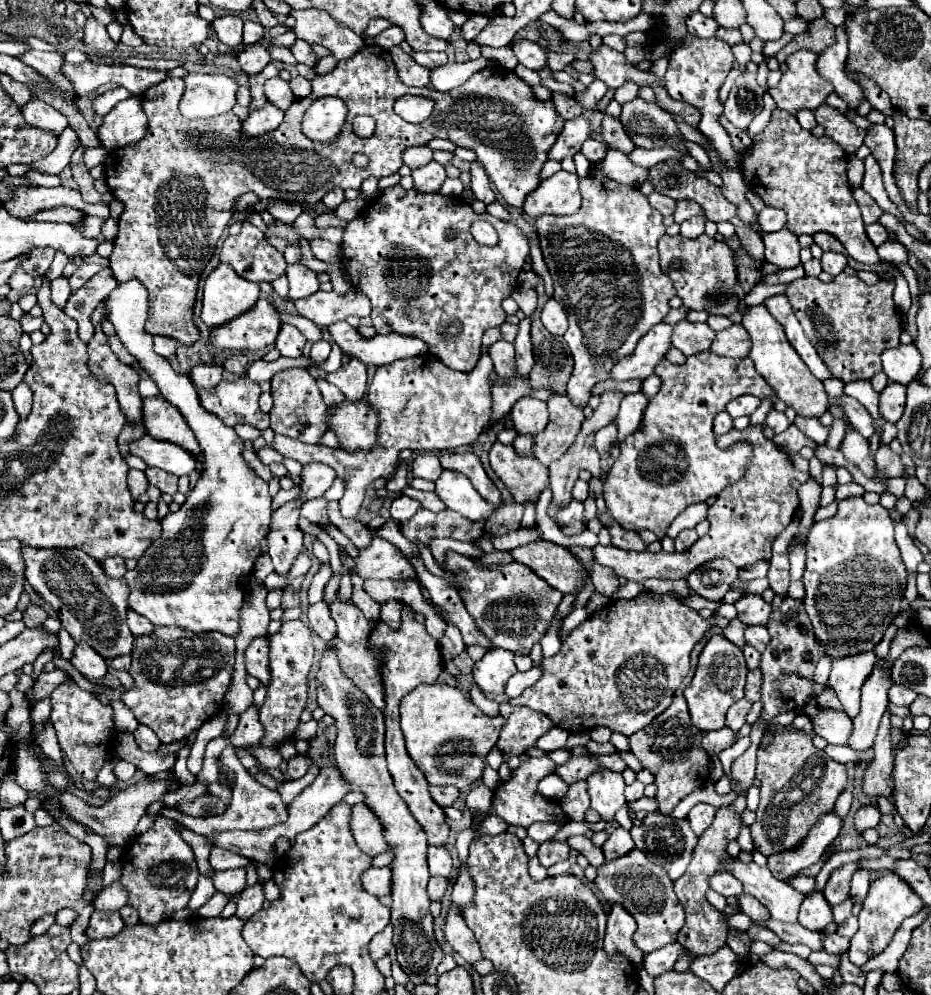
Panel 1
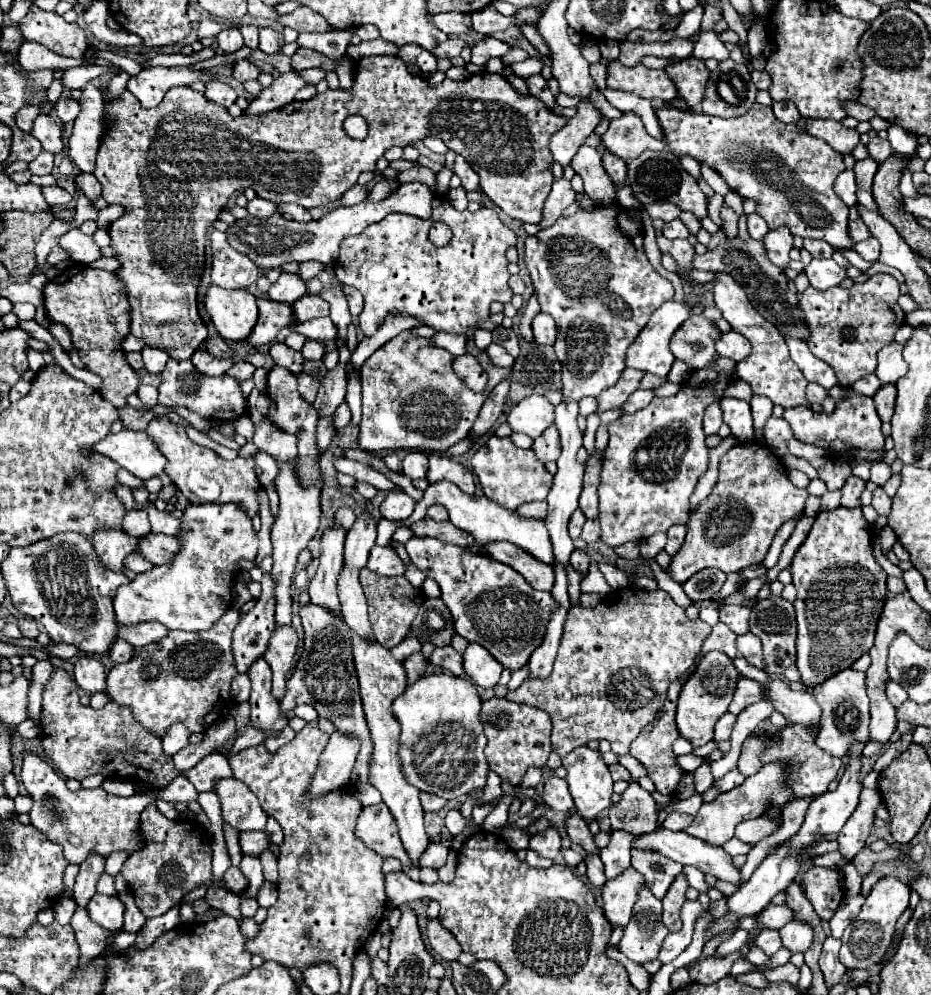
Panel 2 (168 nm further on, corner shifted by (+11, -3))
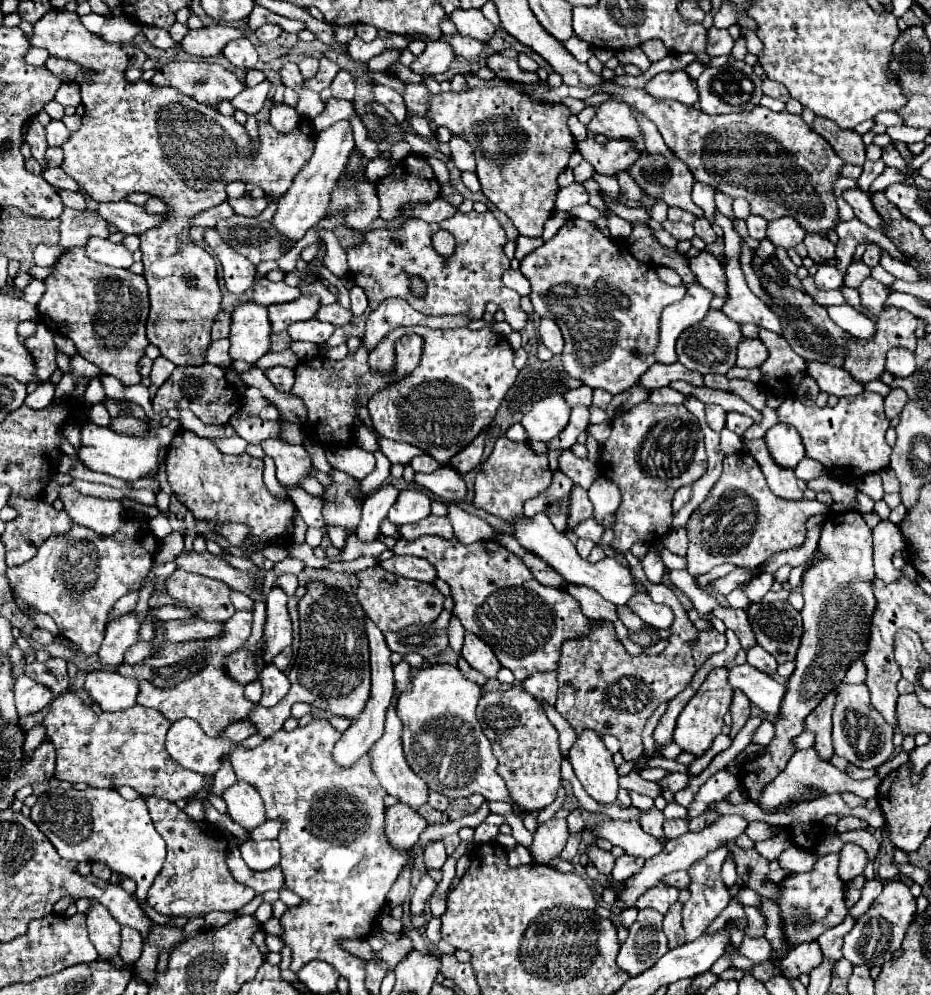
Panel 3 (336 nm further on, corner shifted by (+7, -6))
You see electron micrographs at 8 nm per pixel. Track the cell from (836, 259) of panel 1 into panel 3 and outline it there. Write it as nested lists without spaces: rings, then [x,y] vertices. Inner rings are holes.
[[[819,264],[815,274],[815,286],[819,290],[835,290],[843,284],[843,274],[833,264]]]

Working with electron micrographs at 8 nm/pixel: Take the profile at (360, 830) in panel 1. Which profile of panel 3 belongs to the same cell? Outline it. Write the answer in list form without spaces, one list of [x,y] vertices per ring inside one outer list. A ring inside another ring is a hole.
[[[395,804],[385,810],[385,836],[395,850],[409,850],[425,826],[425,820],[409,806]]]

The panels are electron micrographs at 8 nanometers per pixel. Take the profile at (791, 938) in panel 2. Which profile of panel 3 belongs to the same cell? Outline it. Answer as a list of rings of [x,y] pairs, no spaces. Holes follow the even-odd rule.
[[[811,940],[811,942],[795,944],[789,950],[789,954],[779,962],[779,966],[781,966],[783,976],[797,978],[801,972],[809,972],[815,966],[819,966],[821,962],[823,962],[821,948],[819,948],[817,940]]]

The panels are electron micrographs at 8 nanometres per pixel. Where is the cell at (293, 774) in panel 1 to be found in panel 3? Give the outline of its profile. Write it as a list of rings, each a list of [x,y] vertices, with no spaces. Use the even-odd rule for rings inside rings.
[[[65,692],[49,704],[43,726],[57,752],[55,778],[63,782],[85,782],[95,788],[119,788],[127,784],[141,796],[159,796],[169,802],[197,794],[211,782],[209,776],[181,766],[175,766],[169,774],[171,760],[165,750],[165,734],[171,722],[153,708],[133,706],[97,716],[73,692]]]

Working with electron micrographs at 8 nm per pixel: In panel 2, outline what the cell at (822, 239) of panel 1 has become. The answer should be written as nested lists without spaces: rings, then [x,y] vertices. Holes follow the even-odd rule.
[[[805,239],[805,249],[813,255],[813,257],[831,257],[833,255],[833,247],[825,241],[815,241],[815,239]]]

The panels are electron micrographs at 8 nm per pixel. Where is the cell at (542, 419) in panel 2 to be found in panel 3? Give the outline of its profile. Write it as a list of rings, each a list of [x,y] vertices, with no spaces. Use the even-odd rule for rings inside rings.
[[[553,394],[535,402],[533,408],[521,418],[521,424],[527,432],[527,440],[551,440],[567,426],[569,414],[571,408],[565,404],[561,394]]]

